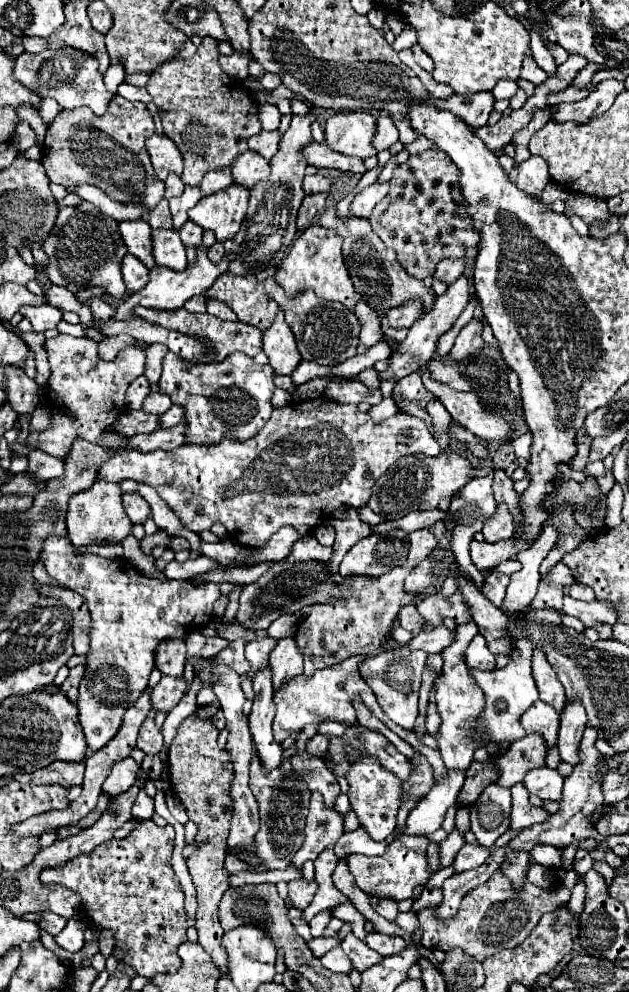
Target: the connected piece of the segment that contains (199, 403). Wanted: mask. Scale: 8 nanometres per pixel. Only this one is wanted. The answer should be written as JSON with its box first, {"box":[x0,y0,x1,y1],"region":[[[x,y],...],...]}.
{"box":[159,351,273,445],"region":[[[169,351],[163,359],[159,387],[159,391],[169,395],[173,403],[187,405],[187,443],[211,445],[227,435],[245,441],[267,423],[273,411],[273,369],[271,365],[257,365],[245,353],[233,353],[221,363],[195,365]]]}

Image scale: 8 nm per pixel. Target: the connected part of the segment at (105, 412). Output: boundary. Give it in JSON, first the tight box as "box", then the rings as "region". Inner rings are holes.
{"box":[27,335,145,459],"region":[[[57,335],[53,339],[47,339],[45,349],[49,353],[49,363],[51,363],[51,377],[47,381],[47,390],[45,398],[46,404],[49,404],[51,414],[51,429],[43,429],[39,433],[29,433],[27,445],[33,445],[35,449],[41,449],[57,459],[65,459],[71,451],[71,445],[75,439],[85,439],[95,445],[105,447],[111,451],[111,421],[117,419],[117,409],[119,405],[125,405],[125,391],[133,379],[143,375],[145,371],[145,351],[137,349],[133,345],[125,347],[119,351],[119,355],[113,361],[101,361],[97,357],[97,343],[85,337],[71,337],[71,335]]]}

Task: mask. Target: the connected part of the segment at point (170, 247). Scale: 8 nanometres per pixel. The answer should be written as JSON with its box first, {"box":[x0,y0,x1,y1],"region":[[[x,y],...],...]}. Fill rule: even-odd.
{"box":[151,229,187,271],"region":[[[153,229],[151,245],[153,245],[153,257],[157,265],[177,269],[177,271],[185,269],[187,255],[185,255],[185,247],[179,233],[175,233],[173,229],[169,231]]]}

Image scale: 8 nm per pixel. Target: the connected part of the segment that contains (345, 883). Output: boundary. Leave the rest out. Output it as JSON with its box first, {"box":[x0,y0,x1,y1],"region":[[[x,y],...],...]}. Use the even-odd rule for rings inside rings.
{"box":[333,859,411,945],"region":[[[341,859],[341,861],[337,863],[337,867],[335,867],[333,883],[335,883],[335,887],[337,887],[337,889],[355,905],[355,909],[357,909],[367,921],[371,921],[371,923],[375,925],[377,931],[387,933],[387,935],[401,936],[405,939],[407,945],[411,943],[411,933],[404,931],[399,925],[395,925],[395,923],[389,923],[387,919],[383,919],[383,917],[371,907],[369,895],[363,893],[363,891],[357,887],[354,877],[349,873],[349,869],[347,869],[347,865],[345,865],[343,859]]]}

